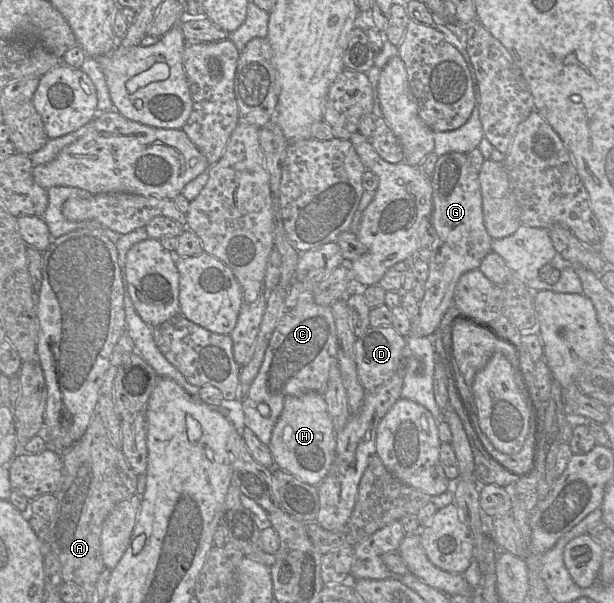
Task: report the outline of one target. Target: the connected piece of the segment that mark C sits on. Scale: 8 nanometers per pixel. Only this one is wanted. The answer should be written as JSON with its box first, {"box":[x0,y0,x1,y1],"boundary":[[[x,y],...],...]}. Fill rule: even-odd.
{"box":[242,281,338,446],"boundary":[[[299,281],[290,284],[282,314],[269,341],[261,368],[242,401],[245,427],[252,430],[267,446],[282,413],[285,399],[288,396],[300,396],[309,392],[324,395],[330,369],[333,365],[338,365],[334,316],[330,306],[321,306],[315,302],[314,288]],[[261,403],[269,406],[268,417],[259,412],[258,406]]]}

